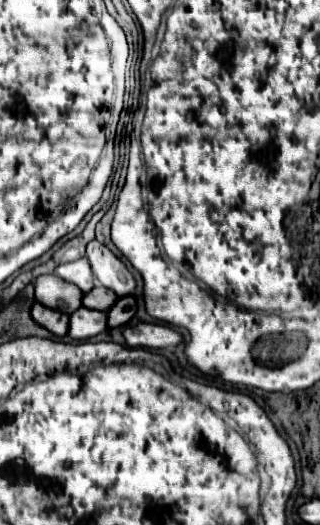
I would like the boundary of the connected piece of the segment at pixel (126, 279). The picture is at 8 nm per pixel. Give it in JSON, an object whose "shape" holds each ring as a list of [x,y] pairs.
{"shape":[[[92,240],[86,246],[86,258],[94,272],[94,278],[102,286],[114,290],[118,296],[132,294],[132,290],[136,288],[134,276],[124,266],[124,262],[120,262],[104,244],[100,244],[98,240]]]}

